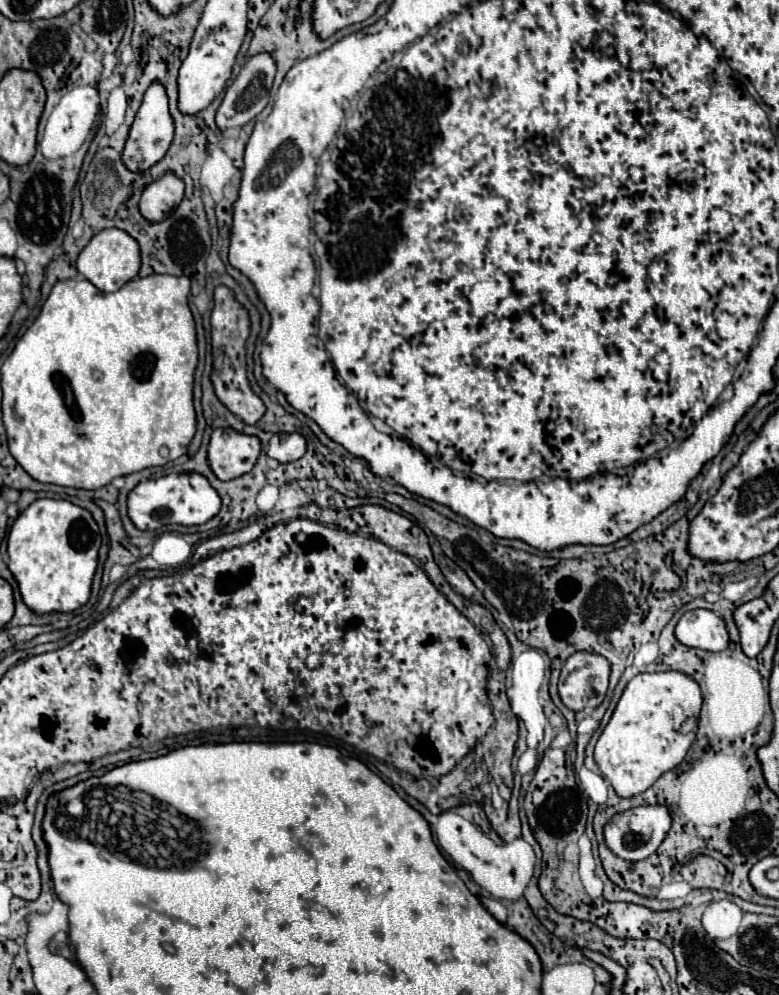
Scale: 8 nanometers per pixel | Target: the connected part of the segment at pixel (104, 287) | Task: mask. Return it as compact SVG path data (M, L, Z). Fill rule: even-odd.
M107 228L95 234L89 244L81 250L77 258L77 270L81 276L85 276L93 286L97 286L101 292L115 292L125 282L133 280L139 272L141 258L139 258L139 244L123 230Z

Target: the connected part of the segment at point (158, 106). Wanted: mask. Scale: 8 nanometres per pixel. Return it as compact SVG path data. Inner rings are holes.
M153 82L147 92L145 92L145 98L141 102L141 108L131 124L131 130L129 130L129 138L125 142L125 148L123 148L123 154L121 154L121 160L123 164L131 170L131 172L145 172L149 170L151 166L155 166L165 154L167 154L167 148L173 140L173 118L169 114L169 104L167 104L167 94L163 90L163 86L159 86L159 82Z

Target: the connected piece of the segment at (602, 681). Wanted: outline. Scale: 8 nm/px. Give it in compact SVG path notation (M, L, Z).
M575 652L567 658L559 676L559 696L573 710L595 708L603 702L609 684L609 662L599 654Z

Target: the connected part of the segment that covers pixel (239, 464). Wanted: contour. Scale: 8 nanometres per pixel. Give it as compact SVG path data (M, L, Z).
M219 428L211 434L207 460L213 474L227 482L247 474L261 452L261 442L255 436L239 434L233 428Z

